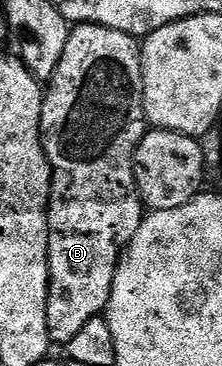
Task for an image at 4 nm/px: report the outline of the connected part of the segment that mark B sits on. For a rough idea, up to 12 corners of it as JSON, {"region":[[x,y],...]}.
{"region":[[72,27],[46,87],[53,344],[146,208],[141,40]]}

